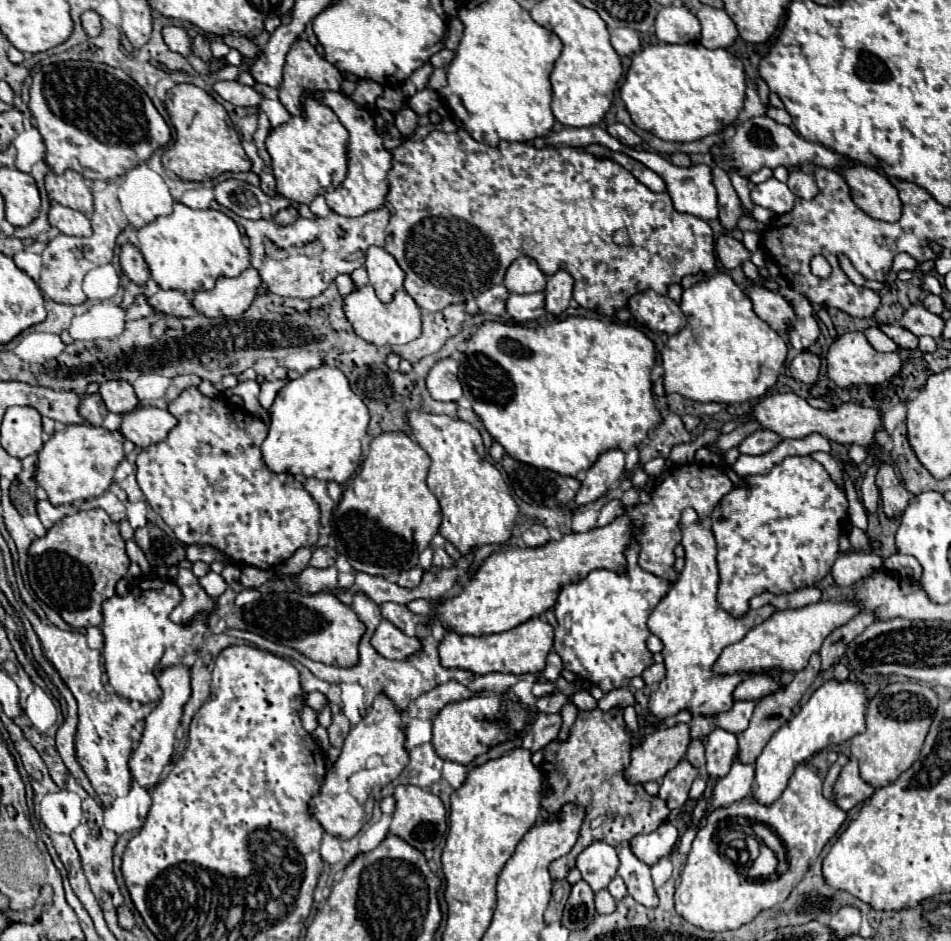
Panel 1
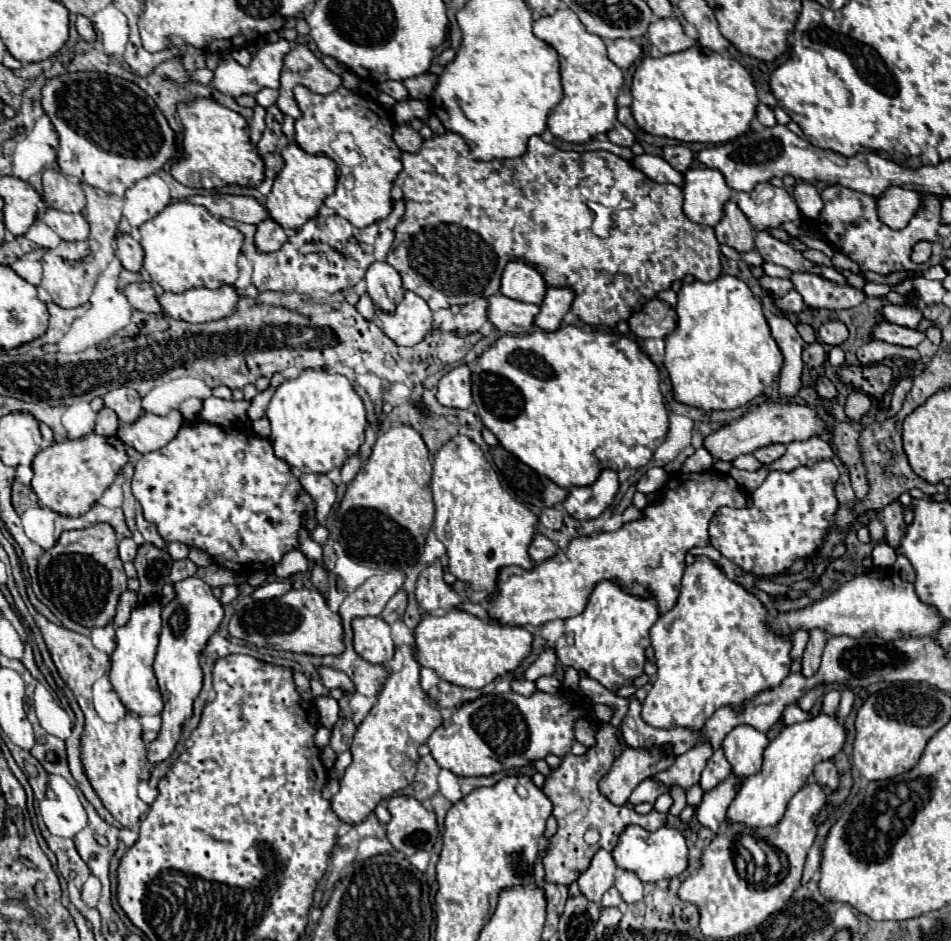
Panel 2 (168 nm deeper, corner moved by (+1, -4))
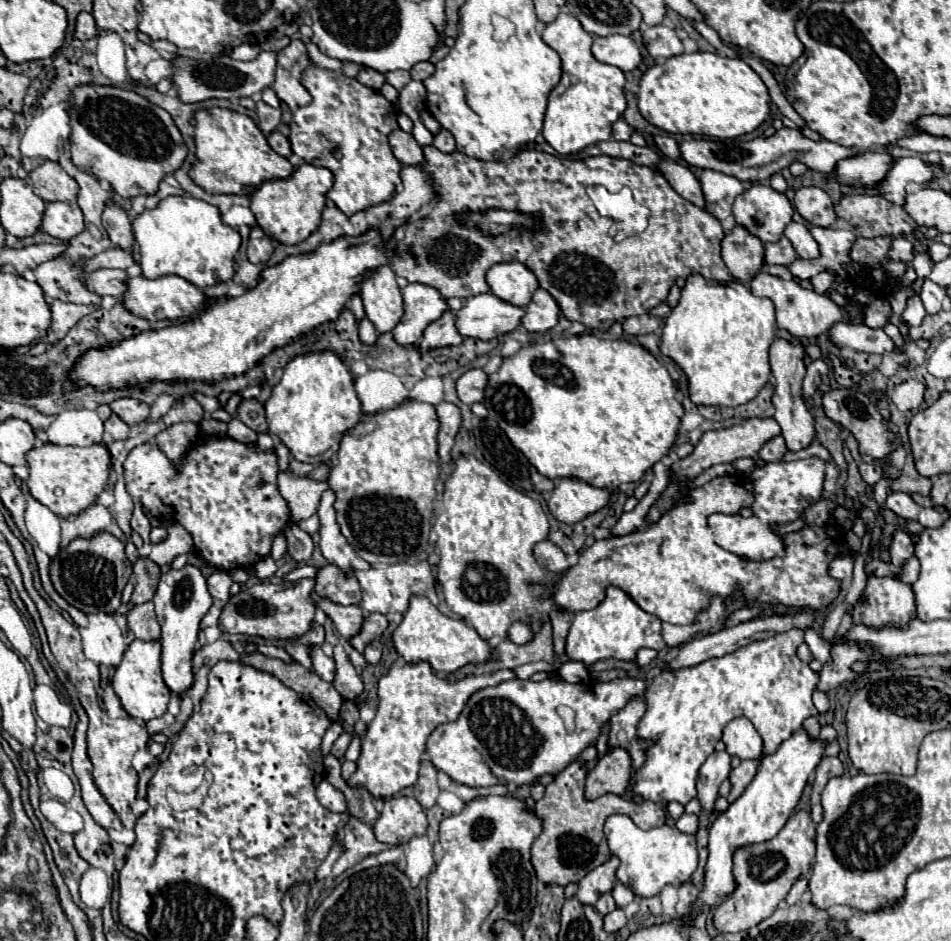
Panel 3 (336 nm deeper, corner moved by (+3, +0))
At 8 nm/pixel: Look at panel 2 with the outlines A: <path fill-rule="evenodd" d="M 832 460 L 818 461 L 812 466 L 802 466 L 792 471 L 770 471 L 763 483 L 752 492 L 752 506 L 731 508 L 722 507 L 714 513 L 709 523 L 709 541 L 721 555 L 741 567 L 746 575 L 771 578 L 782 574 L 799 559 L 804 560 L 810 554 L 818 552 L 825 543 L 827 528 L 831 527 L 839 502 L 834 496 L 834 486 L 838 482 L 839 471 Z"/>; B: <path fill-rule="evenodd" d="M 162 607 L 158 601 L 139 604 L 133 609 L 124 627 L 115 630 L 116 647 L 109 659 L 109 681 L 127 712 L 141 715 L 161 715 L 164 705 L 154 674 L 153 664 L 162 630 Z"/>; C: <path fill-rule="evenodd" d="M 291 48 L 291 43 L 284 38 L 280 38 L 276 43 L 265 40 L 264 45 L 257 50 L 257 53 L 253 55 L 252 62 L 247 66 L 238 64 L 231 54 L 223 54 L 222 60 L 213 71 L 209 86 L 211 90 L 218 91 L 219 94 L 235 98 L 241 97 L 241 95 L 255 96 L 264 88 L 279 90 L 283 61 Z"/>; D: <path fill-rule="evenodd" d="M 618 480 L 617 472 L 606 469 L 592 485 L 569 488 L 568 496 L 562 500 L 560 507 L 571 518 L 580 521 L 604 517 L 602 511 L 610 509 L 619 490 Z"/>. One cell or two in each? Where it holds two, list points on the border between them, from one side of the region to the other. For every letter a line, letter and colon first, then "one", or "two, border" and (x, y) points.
A: one
B: one
C: one
D: one

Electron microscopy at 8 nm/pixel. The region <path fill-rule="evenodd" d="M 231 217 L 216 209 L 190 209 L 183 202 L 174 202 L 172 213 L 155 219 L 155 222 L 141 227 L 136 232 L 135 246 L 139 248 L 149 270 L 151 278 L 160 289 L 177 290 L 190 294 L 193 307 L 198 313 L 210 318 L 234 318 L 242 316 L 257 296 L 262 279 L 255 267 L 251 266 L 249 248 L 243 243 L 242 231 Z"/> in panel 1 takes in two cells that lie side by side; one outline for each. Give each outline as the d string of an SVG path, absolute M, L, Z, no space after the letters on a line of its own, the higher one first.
M174 202L172 213L155 219L155 222L141 227L136 232L135 246L139 248L149 270L151 278L155 280L160 289L183 291L192 295L198 291L213 289L217 279L223 277L237 277L251 266L249 248L243 243L242 231L231 217L216 209L190 209L183 202Z
M250 266L237 277L217 279L213 289L192 293L193 307L210 318L236 319L249 309L260 286L261 276Z

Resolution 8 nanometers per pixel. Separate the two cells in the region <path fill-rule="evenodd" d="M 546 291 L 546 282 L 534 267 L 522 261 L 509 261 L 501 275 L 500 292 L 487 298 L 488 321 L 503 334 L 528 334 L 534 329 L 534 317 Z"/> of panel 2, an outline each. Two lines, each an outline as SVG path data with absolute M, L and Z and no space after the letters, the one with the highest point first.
M509 261L501 275L500 292L509 299L541 305L546 294L542 275L528 263Z
M501 292L487 298L487 318L503 334L522 335L534 329L539 305L505 297Z

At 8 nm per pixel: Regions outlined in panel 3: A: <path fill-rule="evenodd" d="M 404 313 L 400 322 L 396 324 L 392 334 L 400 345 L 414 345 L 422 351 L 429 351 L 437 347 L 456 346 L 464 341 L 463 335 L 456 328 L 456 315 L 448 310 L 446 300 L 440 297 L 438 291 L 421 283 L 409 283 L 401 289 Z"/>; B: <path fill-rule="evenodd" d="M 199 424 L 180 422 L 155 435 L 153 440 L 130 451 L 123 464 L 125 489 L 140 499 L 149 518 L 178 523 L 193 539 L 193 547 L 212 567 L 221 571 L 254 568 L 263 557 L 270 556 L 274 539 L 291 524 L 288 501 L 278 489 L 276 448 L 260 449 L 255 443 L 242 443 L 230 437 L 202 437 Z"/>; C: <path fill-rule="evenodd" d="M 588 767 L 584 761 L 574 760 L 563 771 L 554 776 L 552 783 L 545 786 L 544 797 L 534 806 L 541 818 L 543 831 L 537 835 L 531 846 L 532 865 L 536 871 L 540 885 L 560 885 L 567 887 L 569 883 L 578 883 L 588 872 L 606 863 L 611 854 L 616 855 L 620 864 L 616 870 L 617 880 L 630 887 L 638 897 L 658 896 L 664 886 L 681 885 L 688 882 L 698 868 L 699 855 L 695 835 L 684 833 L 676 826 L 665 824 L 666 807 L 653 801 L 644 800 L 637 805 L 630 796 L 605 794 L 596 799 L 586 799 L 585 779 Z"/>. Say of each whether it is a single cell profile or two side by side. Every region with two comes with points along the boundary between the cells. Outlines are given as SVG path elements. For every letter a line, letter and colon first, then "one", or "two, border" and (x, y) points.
A: two, border (447, 310), (423, 331), (418, 344)
B: two, border (198, 438), (177, 462), (174, 462), (161, 450), (154, 442), (154, 439)
C: two, border (664, 824), (643, 829), (625, 814), (612, 814), (604, 822), (602, 829), (611, 853)

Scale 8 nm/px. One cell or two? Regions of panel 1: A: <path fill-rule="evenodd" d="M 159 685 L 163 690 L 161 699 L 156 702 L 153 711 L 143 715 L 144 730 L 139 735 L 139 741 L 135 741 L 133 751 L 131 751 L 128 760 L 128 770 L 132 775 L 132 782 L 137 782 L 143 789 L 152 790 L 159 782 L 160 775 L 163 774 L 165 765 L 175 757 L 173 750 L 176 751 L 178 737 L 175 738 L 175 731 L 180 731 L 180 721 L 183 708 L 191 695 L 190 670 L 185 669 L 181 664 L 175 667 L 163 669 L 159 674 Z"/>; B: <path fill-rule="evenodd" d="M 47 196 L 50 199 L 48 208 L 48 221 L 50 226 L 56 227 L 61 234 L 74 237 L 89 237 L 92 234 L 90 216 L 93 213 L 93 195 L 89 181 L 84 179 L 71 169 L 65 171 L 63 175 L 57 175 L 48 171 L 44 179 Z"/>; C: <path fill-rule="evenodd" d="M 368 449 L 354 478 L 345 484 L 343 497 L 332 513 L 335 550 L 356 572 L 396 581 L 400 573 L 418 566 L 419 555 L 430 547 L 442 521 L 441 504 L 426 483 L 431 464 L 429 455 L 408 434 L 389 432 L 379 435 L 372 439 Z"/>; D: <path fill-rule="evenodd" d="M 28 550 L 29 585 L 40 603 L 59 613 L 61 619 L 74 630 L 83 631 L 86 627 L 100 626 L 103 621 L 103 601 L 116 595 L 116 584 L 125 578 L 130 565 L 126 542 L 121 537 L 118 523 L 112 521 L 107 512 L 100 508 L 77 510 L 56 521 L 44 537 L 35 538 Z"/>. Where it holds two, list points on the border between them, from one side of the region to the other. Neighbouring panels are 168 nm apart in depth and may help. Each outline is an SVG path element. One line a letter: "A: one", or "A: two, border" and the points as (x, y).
A: one
B: two, border (51, 203), (53, 201), (58, 202), (75, 208), (89, 218)
C: one
D: one

